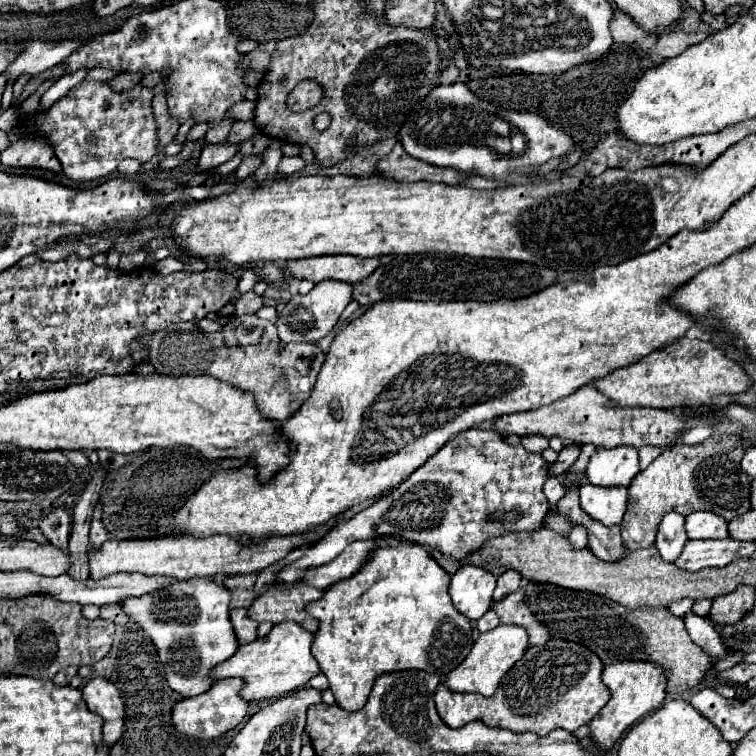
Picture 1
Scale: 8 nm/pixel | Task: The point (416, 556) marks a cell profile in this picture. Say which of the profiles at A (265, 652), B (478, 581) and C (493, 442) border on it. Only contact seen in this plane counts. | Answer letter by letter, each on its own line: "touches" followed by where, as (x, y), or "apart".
A: touches (313, 655)
B: touches (454, 605)
C: touches (413, 542)

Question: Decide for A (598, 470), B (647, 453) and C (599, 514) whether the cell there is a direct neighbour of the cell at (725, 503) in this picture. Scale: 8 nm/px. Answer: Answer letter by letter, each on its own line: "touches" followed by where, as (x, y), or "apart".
A: touches (632, 479)
B: touches (652, 461)
C: touches (626, 506)

